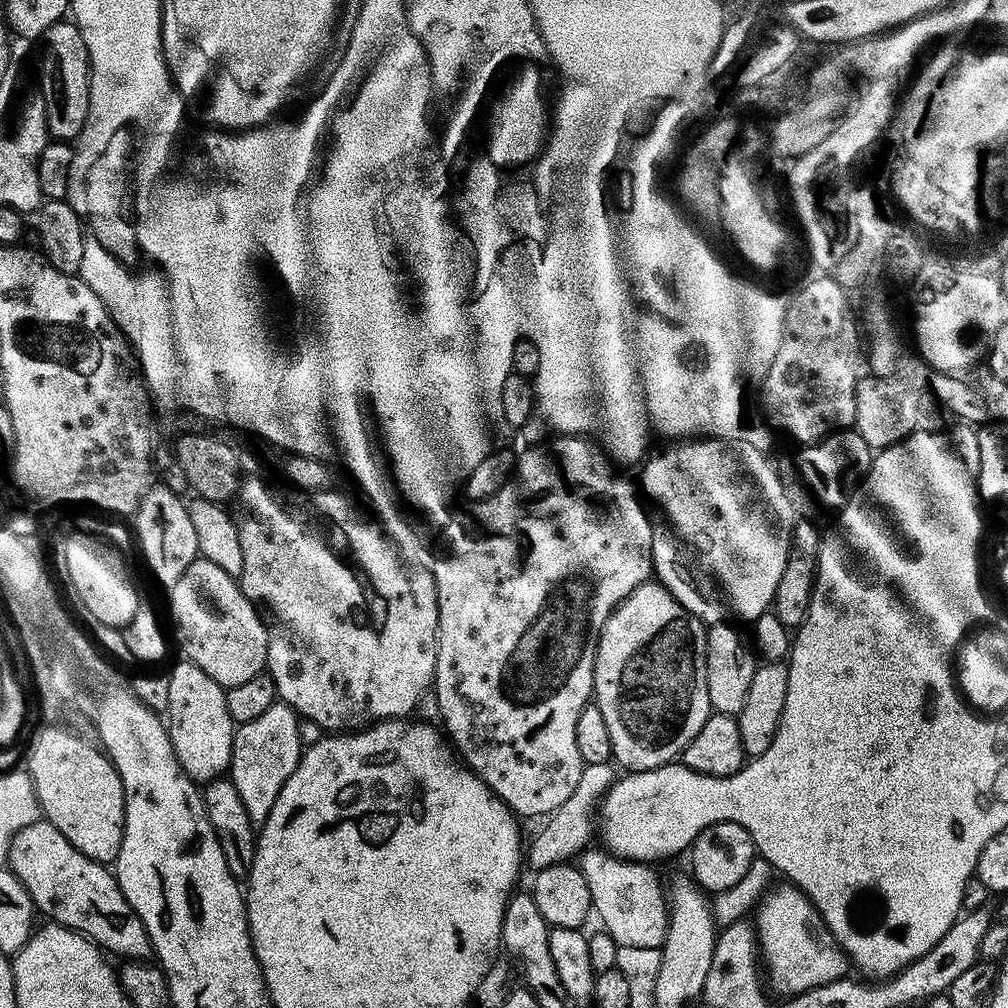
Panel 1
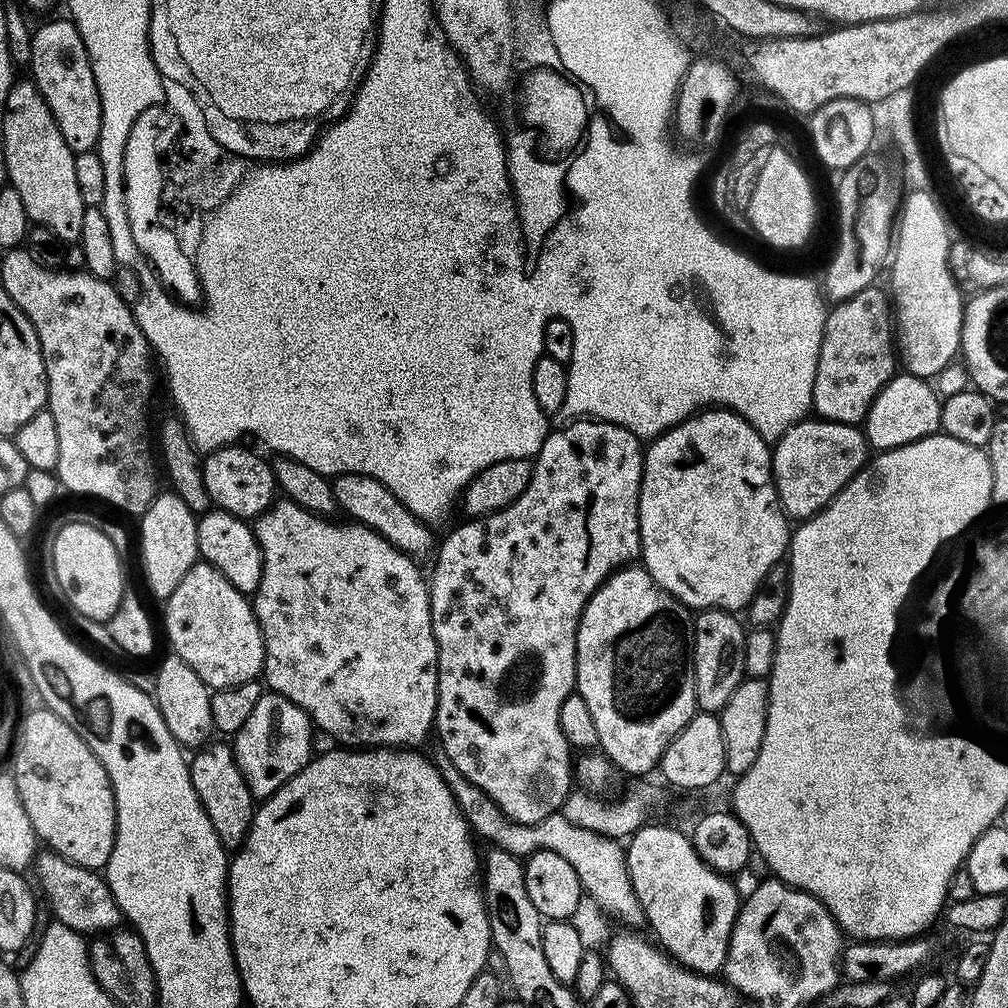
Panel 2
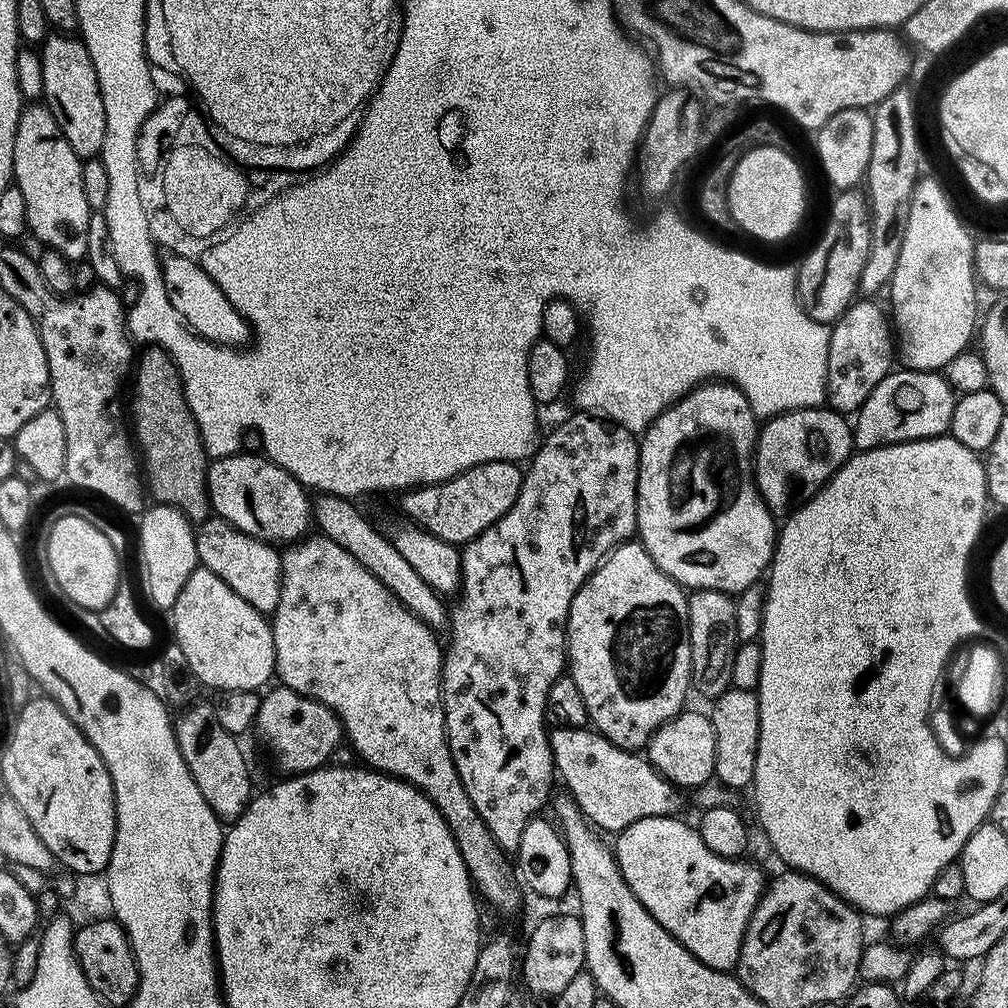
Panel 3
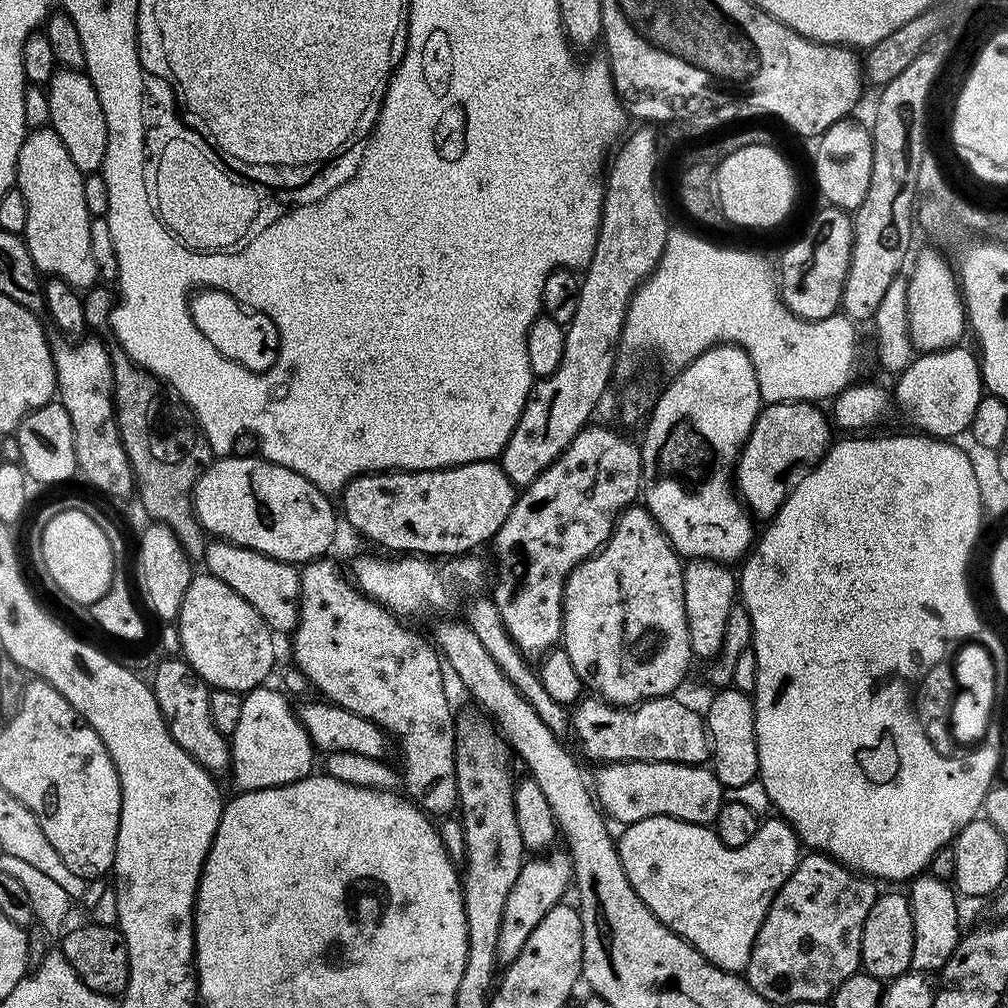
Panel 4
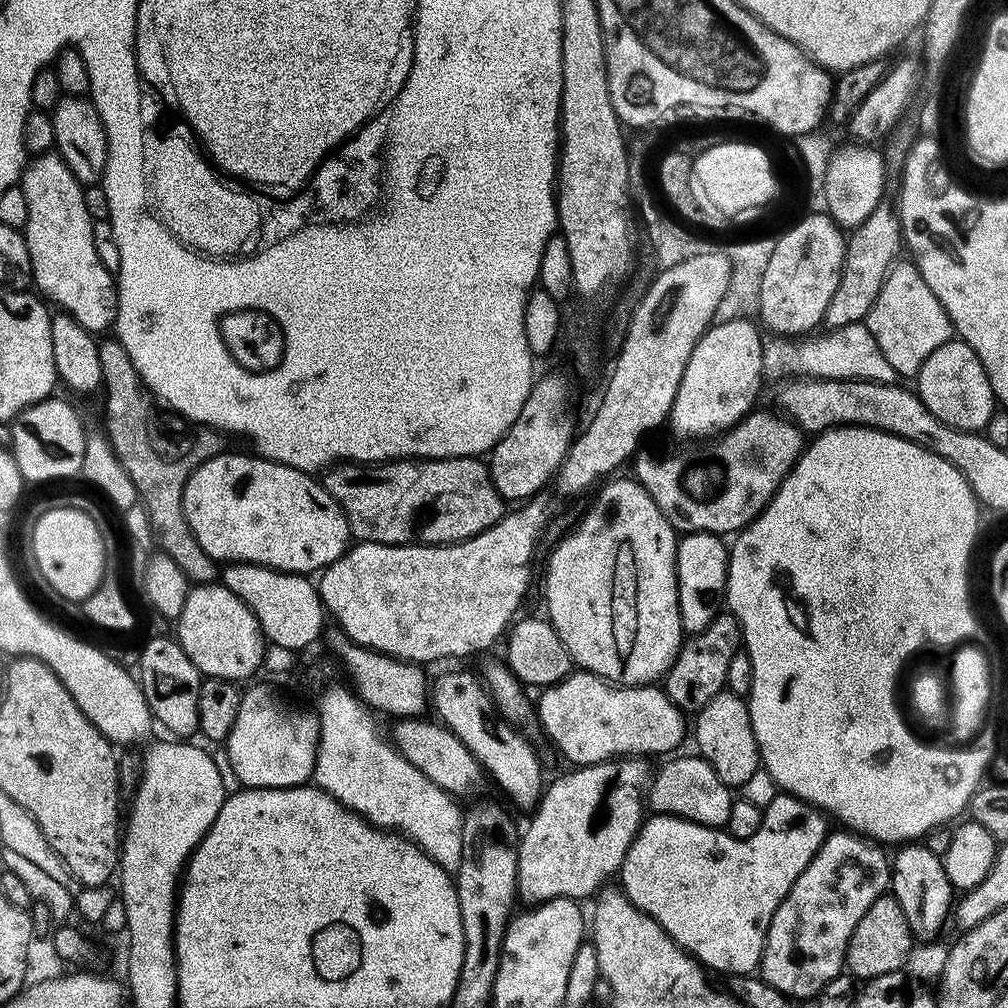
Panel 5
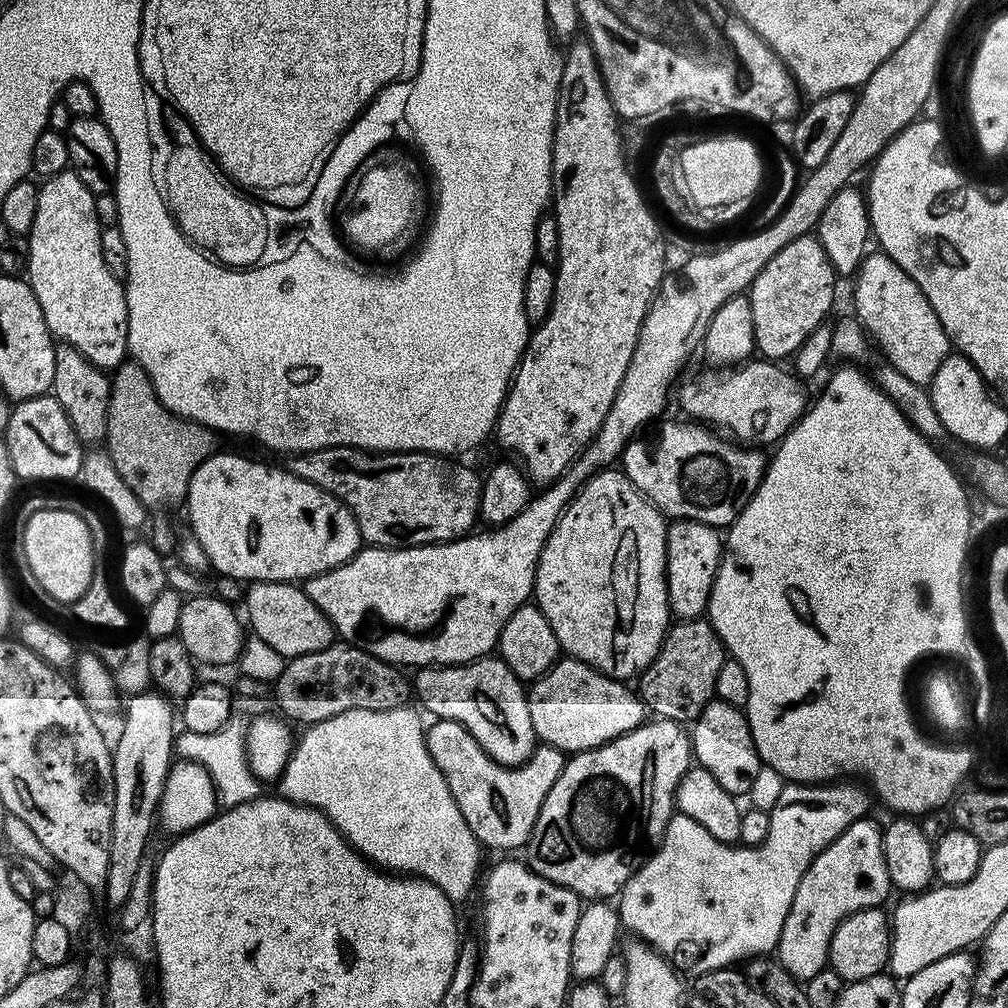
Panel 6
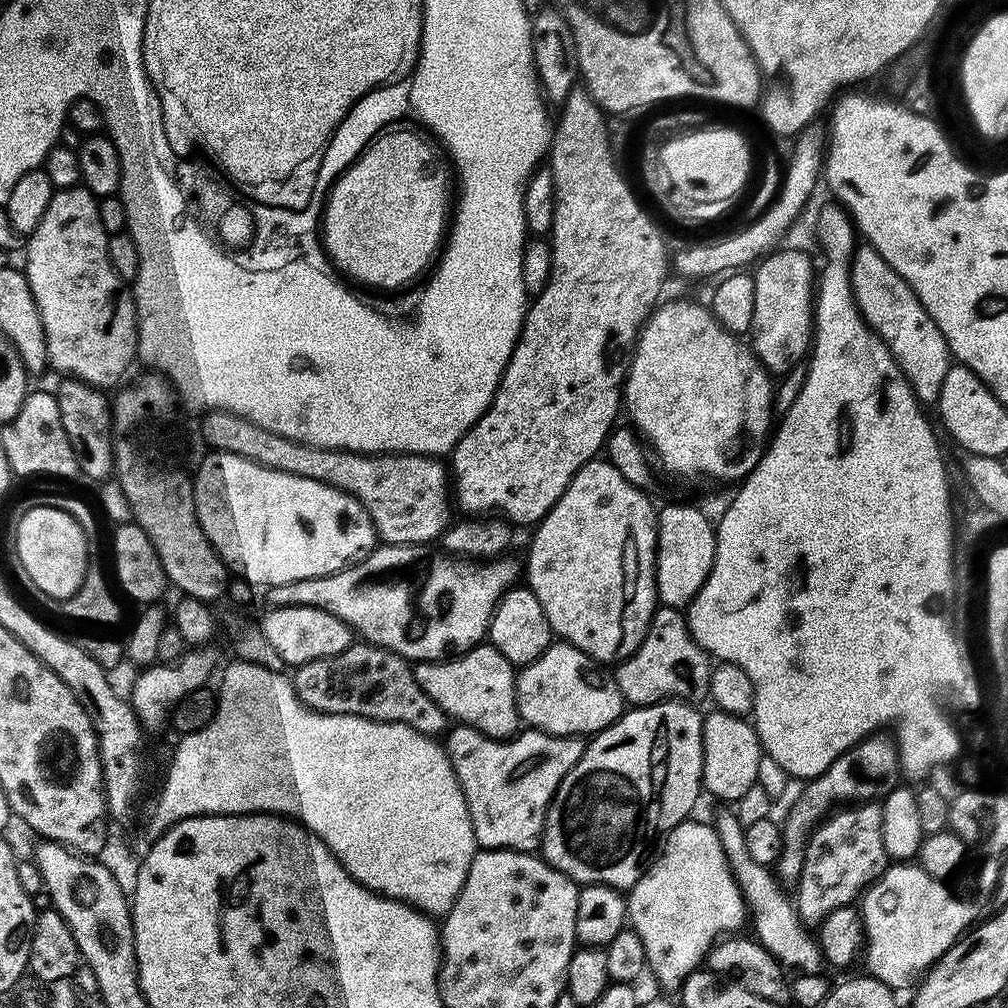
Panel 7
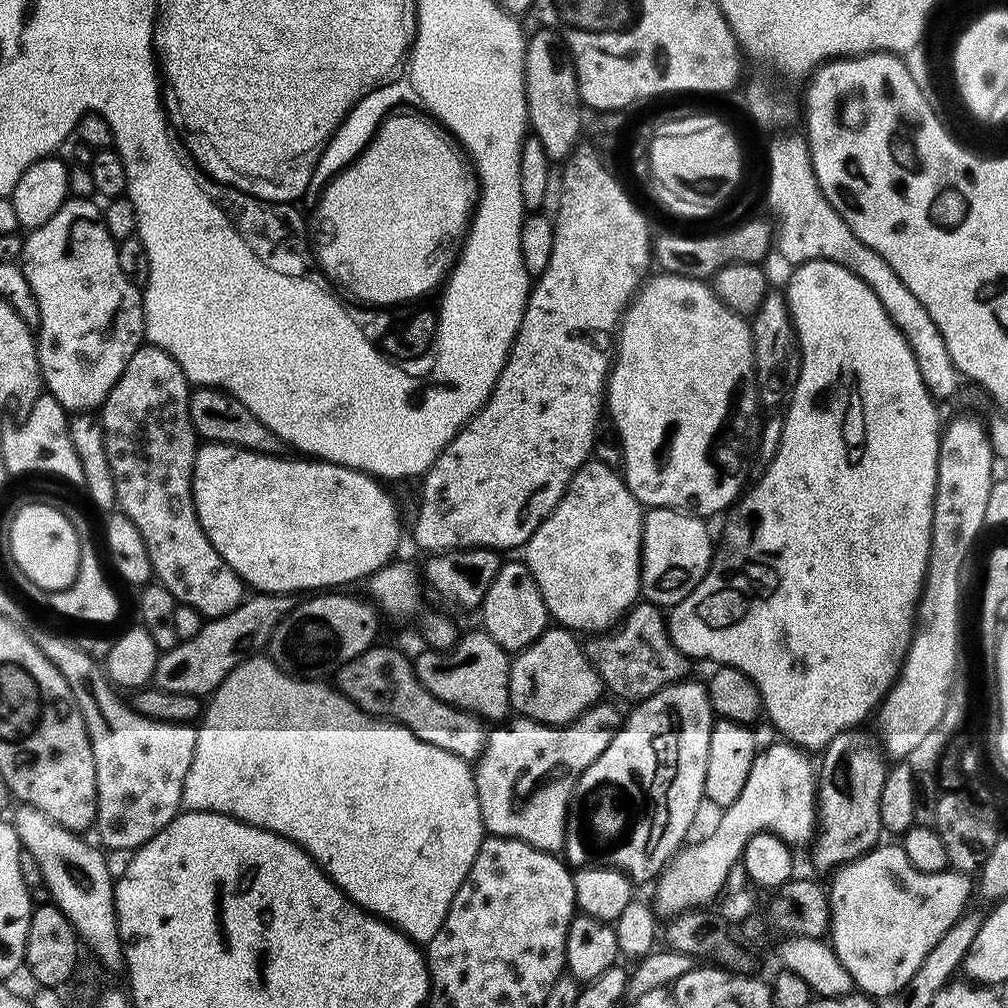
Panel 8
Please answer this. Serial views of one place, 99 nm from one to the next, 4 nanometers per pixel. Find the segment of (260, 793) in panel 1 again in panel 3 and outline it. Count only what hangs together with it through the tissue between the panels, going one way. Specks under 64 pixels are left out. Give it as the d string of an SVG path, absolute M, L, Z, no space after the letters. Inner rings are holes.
M276 686L273 692L263 693L260 709L256 715L255 731L260 731L266 747L272 751L278 767L284 774L312 772L323 768L336 752L340 740L345 739L340 720L322 702L298 694L283 686Z

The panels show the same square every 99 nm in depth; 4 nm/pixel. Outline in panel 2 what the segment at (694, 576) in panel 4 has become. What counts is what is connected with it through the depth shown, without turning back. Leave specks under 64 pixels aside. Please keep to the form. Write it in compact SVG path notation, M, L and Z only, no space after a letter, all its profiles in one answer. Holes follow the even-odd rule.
M705 608L694 616L694 627L690 632L690 663L694 674L696 707L702 712L719 712L730 702L730 694L745 679L744 638L745 625L741 617L720 608Z

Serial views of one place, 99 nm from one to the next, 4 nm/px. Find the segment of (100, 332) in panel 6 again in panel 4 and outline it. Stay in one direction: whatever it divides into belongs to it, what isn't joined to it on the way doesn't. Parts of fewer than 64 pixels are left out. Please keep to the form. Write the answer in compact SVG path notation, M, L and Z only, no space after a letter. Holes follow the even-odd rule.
M51 126L29 131L22 142L22 150L18 150L16 163L16 183L14 187L26 198L26 226L22 233L24 245L30 250L30 258L34 258L36 271L45 277L57 276L66 281L73 290L87 290L97 283L96 263L90 254L90 226L93 216L86 210L86 197L82 194L85 173L74 166L66 146L62 146L62 138Z

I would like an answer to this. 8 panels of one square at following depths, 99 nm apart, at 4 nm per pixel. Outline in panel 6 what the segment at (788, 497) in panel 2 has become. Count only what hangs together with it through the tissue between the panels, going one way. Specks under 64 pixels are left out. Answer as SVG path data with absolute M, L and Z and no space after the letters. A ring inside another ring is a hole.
M668 420L657 430L656 436L648 432L652 430L641 431L638 438L633 438L624 448L622 471L665 517L672 520L697 520L717 530L727 529L738 518L738 514L742 514L754 490L758 490L758 486L764 481L766 456L760 453L763 451L759 447L745 446L731 439L723 440L719 431L703 423L687 423Z

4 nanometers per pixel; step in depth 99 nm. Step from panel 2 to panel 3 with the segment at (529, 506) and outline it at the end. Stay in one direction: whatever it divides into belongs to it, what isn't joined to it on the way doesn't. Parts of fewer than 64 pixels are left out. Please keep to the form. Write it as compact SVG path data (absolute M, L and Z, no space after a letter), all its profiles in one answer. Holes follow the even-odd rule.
M599 414L576 415L580 416L572 416L569 420L562 421L561 424L545 438L544 445L542 445L541 448L539 445L539 447L535 449L534 455L531 457L531 460L533 459L532 465L530 465L529 468L526 468L526 471L524 472L522 490L518 494L514 506L510 506L510 510L506 510L506 514L502 514L502 518L498 518L498 522L494 522L494 526L482 530L482 534L478 534L478 538L474 538L470 543L463 545L460 553L461 574L458 591L458 599L460 598L460 601L458 601L453 608L451 605L450 629L452 628L452 637L449 638L448 644L446 640L446 647L442 652L442 703L444 706L444 725L446 726L446 734L448 735L448 745L450 746L452 761L456 767L458 778L462 782L462 786L466 790L470 802L474 806L474 810L482 818L482 822L486 822L490 834L494 834L494 838L497 843L500 844L500 847L509 854L515 853L516 848L520 844L520 839L522 838L522 830L526 827L528 821L533 819L533 817L539 813L536 811L538 811L544 803L544 807L549 803L550 797L553 795L552 778L554 780L554 767L551 746L548 741L550 728L548 724L544 725L544 720L546 721L546 713L548 711L548 691L550 690L550 686L559 678L559 676L565 675L566 672L566 625L568 623L568 615L570 614L570 602L574 598L574 594L578 594L580 587L587 582L588 577L592 575L592 572L596 567L604 561L605 556L607 556L612 549L618 547L619 544L631 541L636 532L636 487L638 486L638 470L640 469L640 440L638 439L637 433L626 430L621 424L615 424L613 420L605 420L604 417Z

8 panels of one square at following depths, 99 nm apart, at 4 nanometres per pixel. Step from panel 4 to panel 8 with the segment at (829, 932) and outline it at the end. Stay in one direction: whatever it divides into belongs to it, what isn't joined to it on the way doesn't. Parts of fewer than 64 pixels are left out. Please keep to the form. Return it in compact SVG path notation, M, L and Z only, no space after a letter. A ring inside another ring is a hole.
M849 730L835 736L827 748L823 749L824 761L818 764L818 827L810 849L812 848L813 866L825 874L866 855L882 840L880 803L889 765L877 743L873 743L866 733L860 731L864 730Z

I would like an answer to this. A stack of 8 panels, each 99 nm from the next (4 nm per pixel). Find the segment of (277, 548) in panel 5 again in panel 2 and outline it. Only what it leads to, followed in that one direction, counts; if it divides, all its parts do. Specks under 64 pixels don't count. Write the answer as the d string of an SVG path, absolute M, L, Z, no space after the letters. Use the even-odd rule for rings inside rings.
M225 446L207 453L202 460L202 478L208 499L217 508L241 518L255 518L273 503L277 495L271 465L256 452L241 446Z

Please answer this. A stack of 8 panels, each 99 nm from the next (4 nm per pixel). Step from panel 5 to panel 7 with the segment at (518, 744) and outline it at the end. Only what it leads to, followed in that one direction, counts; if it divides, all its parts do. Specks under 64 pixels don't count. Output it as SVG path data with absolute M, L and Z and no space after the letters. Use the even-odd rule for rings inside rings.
M481 642L443 662L417 663L414 671L418 686L422 686L422 690L426 690L453 721L477 728L491 740L507 740L517 735L522 724L520 711L516 709L517 669L502 658L491 643Z

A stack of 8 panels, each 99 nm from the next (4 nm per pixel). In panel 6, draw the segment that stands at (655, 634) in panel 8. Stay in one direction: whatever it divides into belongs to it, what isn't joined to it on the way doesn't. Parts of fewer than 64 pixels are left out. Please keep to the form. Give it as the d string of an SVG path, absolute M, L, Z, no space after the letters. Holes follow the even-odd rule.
M707 619L673 623L664 636L654 662L650 662L650 666L638 677L638 695L643 700L645 709L653 717L674 720L681 726L695 722L715 697L718 670L722 670L725 659L724 644Z

